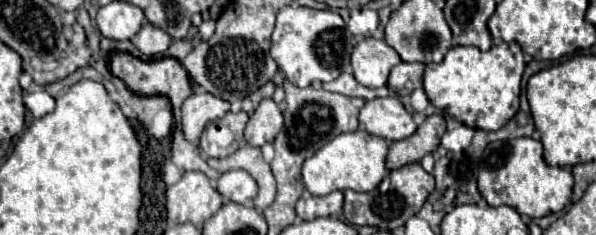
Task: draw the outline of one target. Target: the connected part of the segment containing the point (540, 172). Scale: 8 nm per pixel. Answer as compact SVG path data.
M515 138L491 142L477 166L477 188L489 206L511 206L521 216L543 218L551 212L561 212L571 198L573 176L569 170L549 166L543 160L543 146L533 138Z

